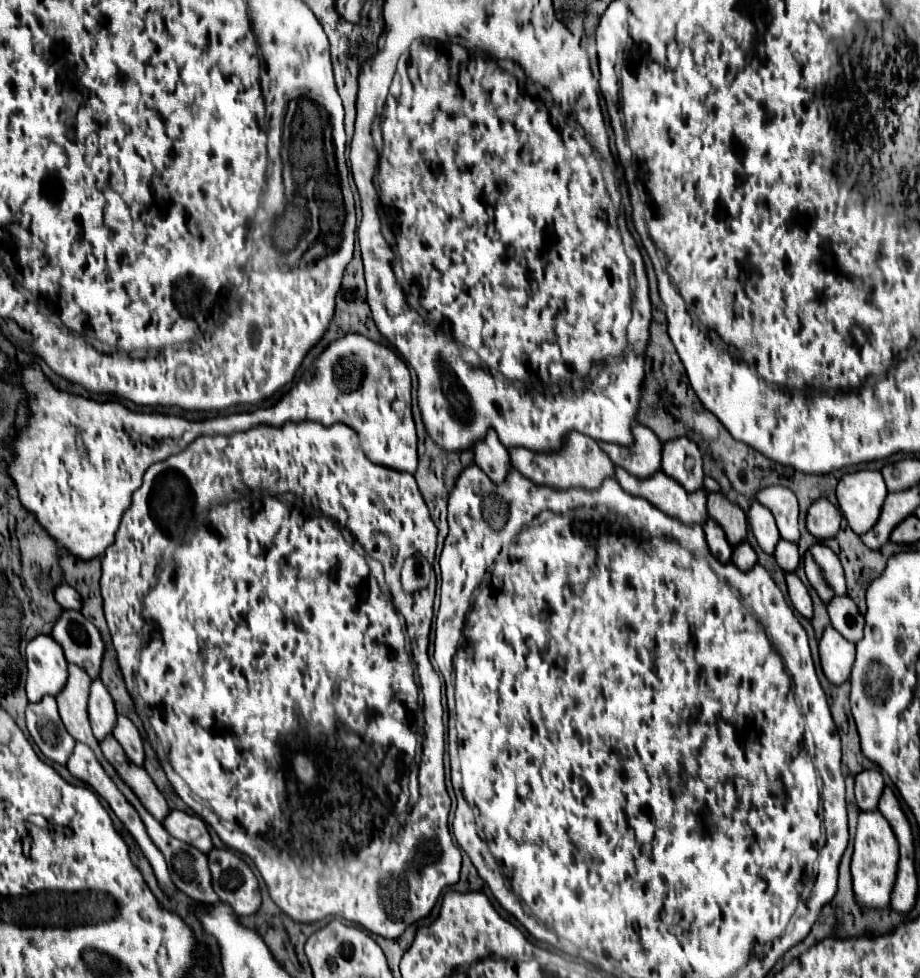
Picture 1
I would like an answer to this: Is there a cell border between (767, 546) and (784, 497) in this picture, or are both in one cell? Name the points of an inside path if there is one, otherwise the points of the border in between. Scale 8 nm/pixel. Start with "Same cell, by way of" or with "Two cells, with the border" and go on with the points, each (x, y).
Two cells, with the border (754, 498), (765, 509), (768, 509), (769, 513), (773, 516), (773, 521), (776, 521), (781, 539)

